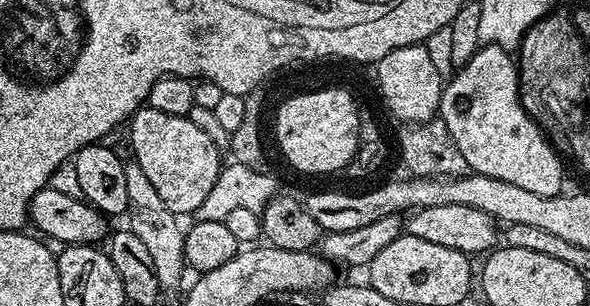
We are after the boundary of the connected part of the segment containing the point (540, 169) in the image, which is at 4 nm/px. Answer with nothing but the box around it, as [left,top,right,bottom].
[439,44,565,196]

